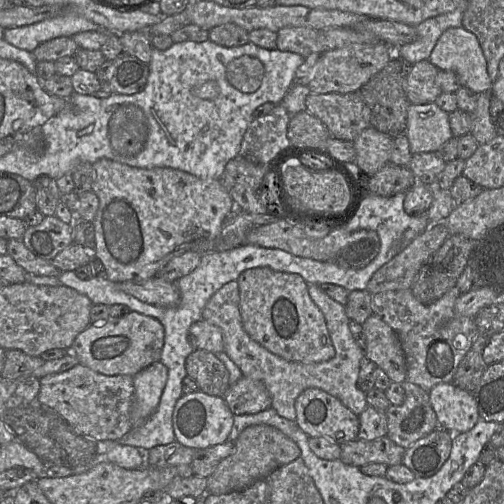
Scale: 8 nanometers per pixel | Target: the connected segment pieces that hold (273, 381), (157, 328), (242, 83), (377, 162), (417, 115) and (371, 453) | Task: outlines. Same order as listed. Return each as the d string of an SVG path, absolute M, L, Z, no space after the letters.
M230 281L223 285L209 299L202 319L219 327L223 335L224 352L239 367L243 376L261 381L271 396L271 408L281 417L290 421L296 420L295 400L307 388L319 388L339 399L348 409L359 416L367 407L366 393L358 387L360 363L364 351L357 344L350 331L350 319L345 306L329 297L318 284L308 284L308 292L313 302L325 317L326 326L335 355L330 360L318 363L300 363L288 361L273 354L245 331L240 313L240 293L238 281Z
M130 311L122 317L110 317L105 322L89 325L76 337L71 347L67 349L67 353L72 353L78 359L79 364L98 373L107 376L134 376L152 363L160 361L164 337L165 329L159 320L135 311Z
M242 55L230 61L226 66L225 79L242 93L256 92L262 84L265 68L262 62L253 56Z
M373 127L364 129L353 141L356 165L369 175L390 162L393 137Z
M435 102L411 104L408 108L406 136L412 154L436 152L453 137L449 113Z
M382 437L373 441L359 440L341 444L340 460L355 467L367 464L384 464L388 467L402 463L405 451L388 437Z

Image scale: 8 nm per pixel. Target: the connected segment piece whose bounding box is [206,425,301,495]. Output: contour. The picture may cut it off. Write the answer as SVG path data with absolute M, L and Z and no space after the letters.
M254 425L246 428L235 442L234 452L225 458L207 478L206 494L226 494L245 489L275 469L301 457L298 445L275 427Z

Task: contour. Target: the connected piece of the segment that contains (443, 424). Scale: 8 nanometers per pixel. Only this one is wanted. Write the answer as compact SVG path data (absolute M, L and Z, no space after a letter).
M453 383L435 385L429 391L429 399L439 427L452 434L471 430L480 419L472 393Z

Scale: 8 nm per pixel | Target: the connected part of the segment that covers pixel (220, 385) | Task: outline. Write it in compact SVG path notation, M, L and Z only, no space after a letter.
M195 349L185 362L187 375L198 385L200 391L212 396L224 397L229 384L229 371L216 354Z

